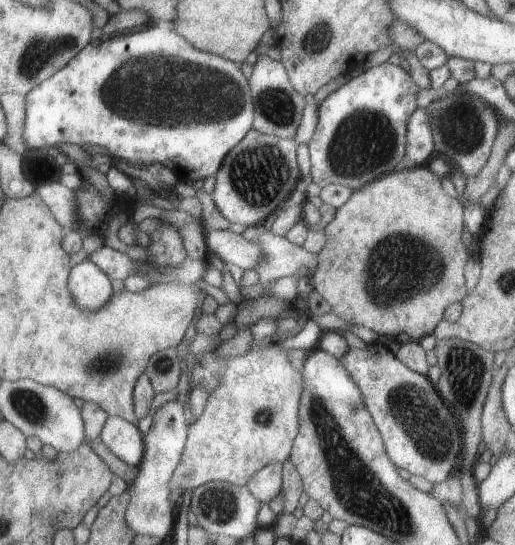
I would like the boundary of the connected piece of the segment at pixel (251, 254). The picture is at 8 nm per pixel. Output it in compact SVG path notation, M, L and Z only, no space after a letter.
M207 228L206 242L209 252L221 258L225 264L236 264L242 271L255 269L262 256L262 248L248 242L244 236L229 230Z

